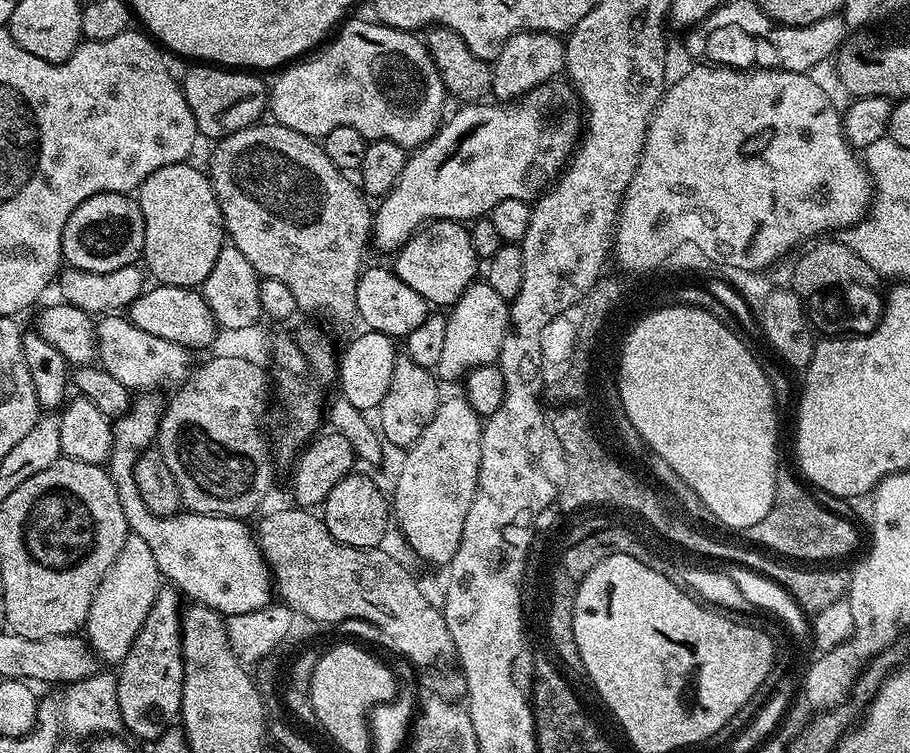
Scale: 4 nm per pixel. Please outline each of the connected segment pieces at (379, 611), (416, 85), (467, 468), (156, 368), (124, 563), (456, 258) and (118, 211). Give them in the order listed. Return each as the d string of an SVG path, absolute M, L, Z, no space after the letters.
M291 506L292 508L280 508L277 512L272 512L269 516L264 516L260 520L260 525L255 525L254 535L257 544L260 546L260 553L264 555L265 562L268 563L269 573L274 581L275 591L293 608L296 612L301 612L308 620L317 620L320 624L340 624L343 620L351 620L350 622L357 622L365 620L372 623L378 628L379 643L384 643L386 647L392 652L397 652L404 660L409 660L412 664L417 664L420 670L431 669L433 666L439 665L439 660L444 660L447 656L451 657L455 653L456 647L450 638L450 630L446 630L446 618L443 611L439 607L436 608L428 601L426 593L420 589L420 584L391 556L390 553L384 552L383 547L379 548L355 548L354 546L346 546L342 542L338 542L330 534L330 530L326 530L323 519L315 511L299 506Z
M349 19L347 22L339 25L335 35L323 45L323 48L325 47L324 52L317 51L315 54L309 55L299 62L289 63L279 73L281 76L276 81L271 81L270 95L268 97L270 116L272 112L271 119L290 130L298 130L298 134L306 134L313 138L323 138L326 134L330 134L330 130L334 130L334 126L354 126L354 130L358 130L358 134L362 134L367 140L389 140L398 146L402 146L405 150L415 150L427 144L442 123L442 117L445 115L444 100L446 101L444 83L438 74L438 66L434 66L434 58L428 53L427 43L421 37L419 40L419 35L416 32L404 32L401 28L391 28L385 24L373 22L371 19L369 19L370 21L351 20Z
M456 394L441 399L434 418L430 418L430 426L422 430L411 448L403 453L404 461L400 464L400 473L396 476L396 493L391 493L390 508L394 513L394 524L400 527L406 543L420 560L428 564L451 564L458 550L458 542L462 538L462 526L466 522L466 514L470 510L470 502L476 493L478 470L482 458L482 438L480 430L482 418L465 400L463 395Z
M104 314L95 321L96 355L99 367L114 374L122 386L143 394L149 390L175 389L184 383L194 371L193 353L178 342L166 342L166 338L154 338L146 330L138 330L124 314Z
M130 534L118 558L114 558L110 570L106 570L94 594L94 602L90 602L88 621L83 626L88 647L103 663L105 660L106 663L116 666L126 658L138 630L142 630L142 622L146 622L146 614L150 614L154 606L154 598L161 587L162 577L158 562L154 562L150 546L146 546L142 538Z
M454 220L428 221L402 247L396 249L394 259L396 276L402 278L410 290L418 290L418 294L422 294L422 298L432 306L455 304L456 299L477 279L478 257L471 245L471 234L463 223Z
M103 192L86 198L70 214L62 230L63 259L82 272L122 270L122 266L137 263L143 250L144 219L139 199L122 192Z

